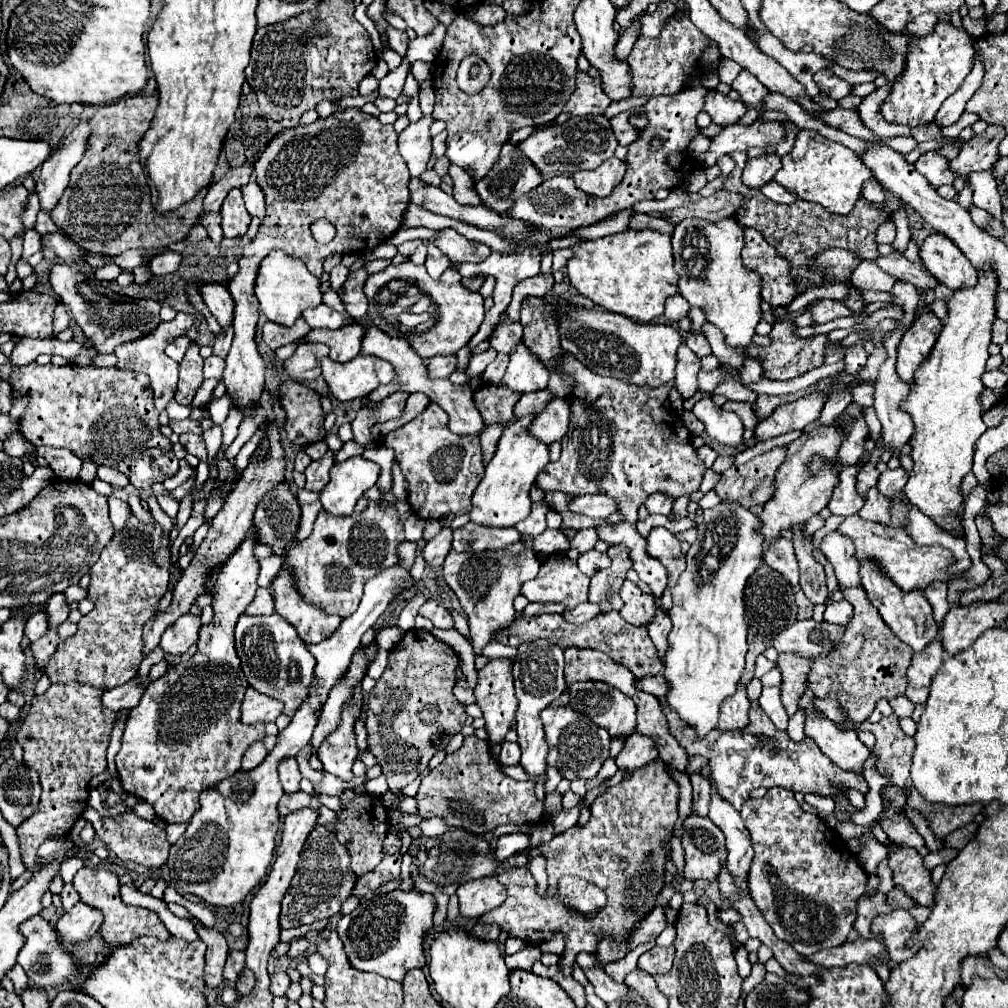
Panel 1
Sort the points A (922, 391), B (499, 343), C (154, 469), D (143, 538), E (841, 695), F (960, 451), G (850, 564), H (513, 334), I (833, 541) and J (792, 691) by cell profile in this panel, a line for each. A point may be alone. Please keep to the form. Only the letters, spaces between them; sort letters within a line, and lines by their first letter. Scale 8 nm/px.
A F
B H
C
D
E
G I
J

